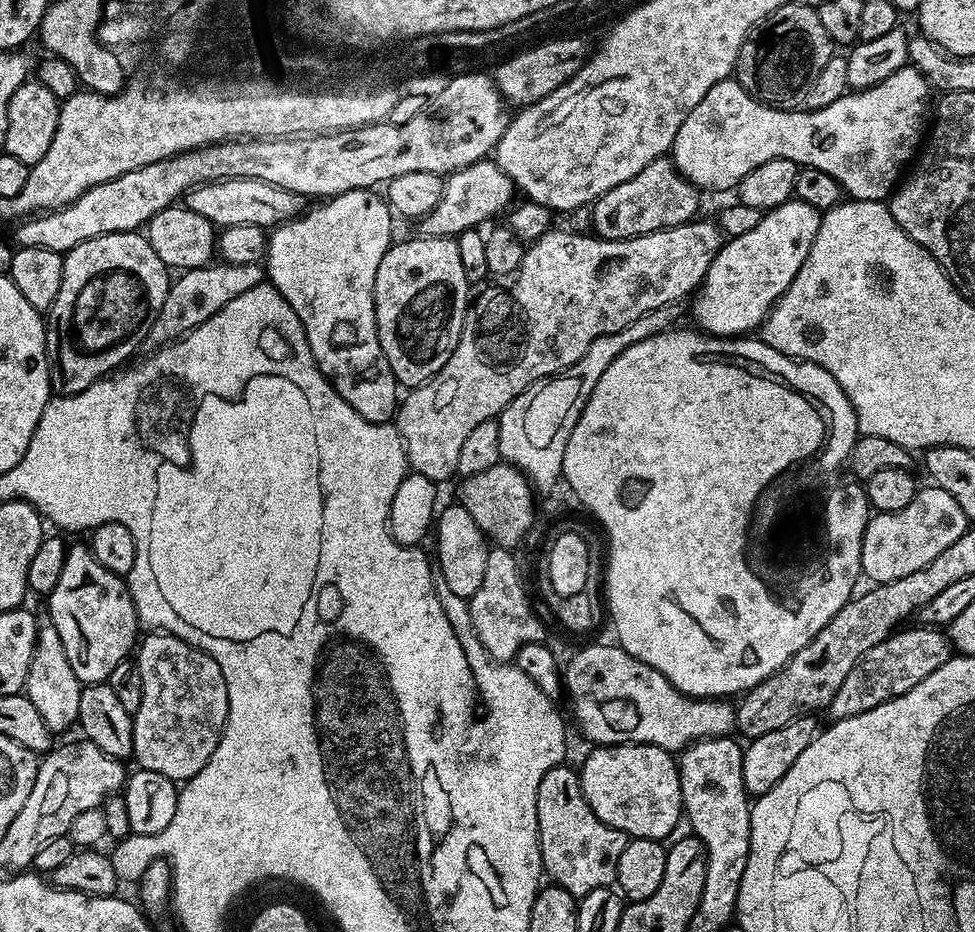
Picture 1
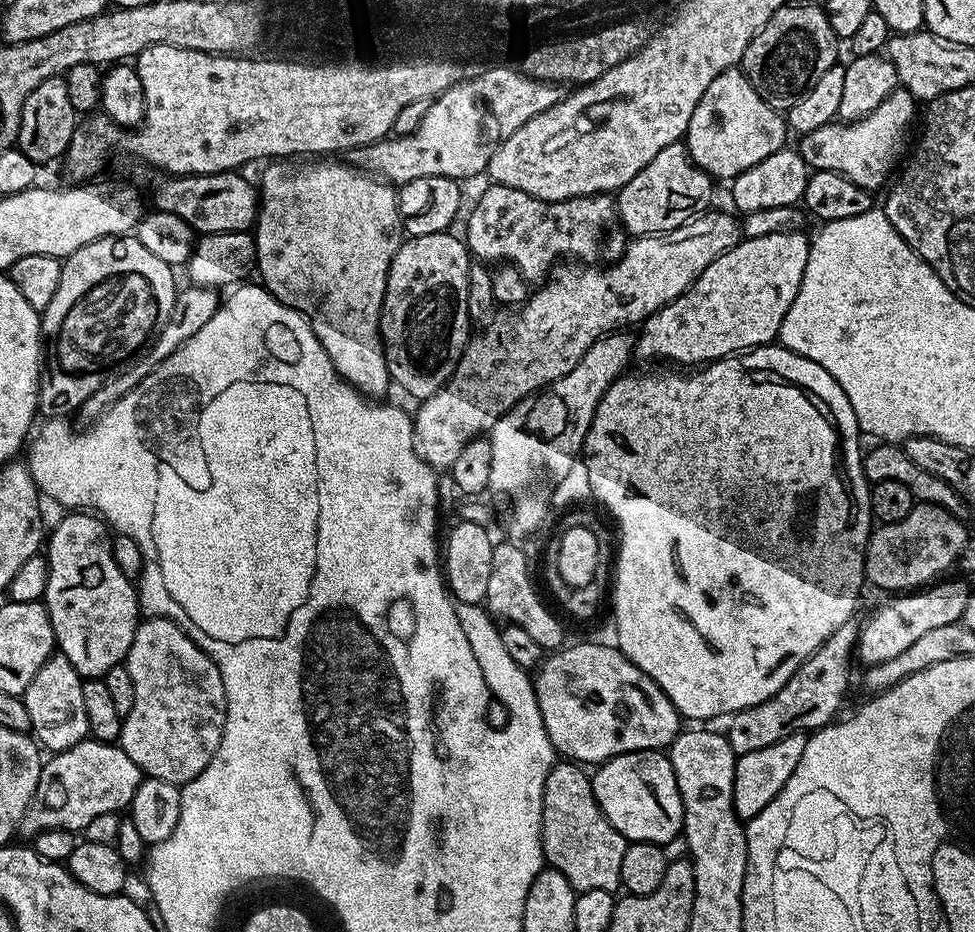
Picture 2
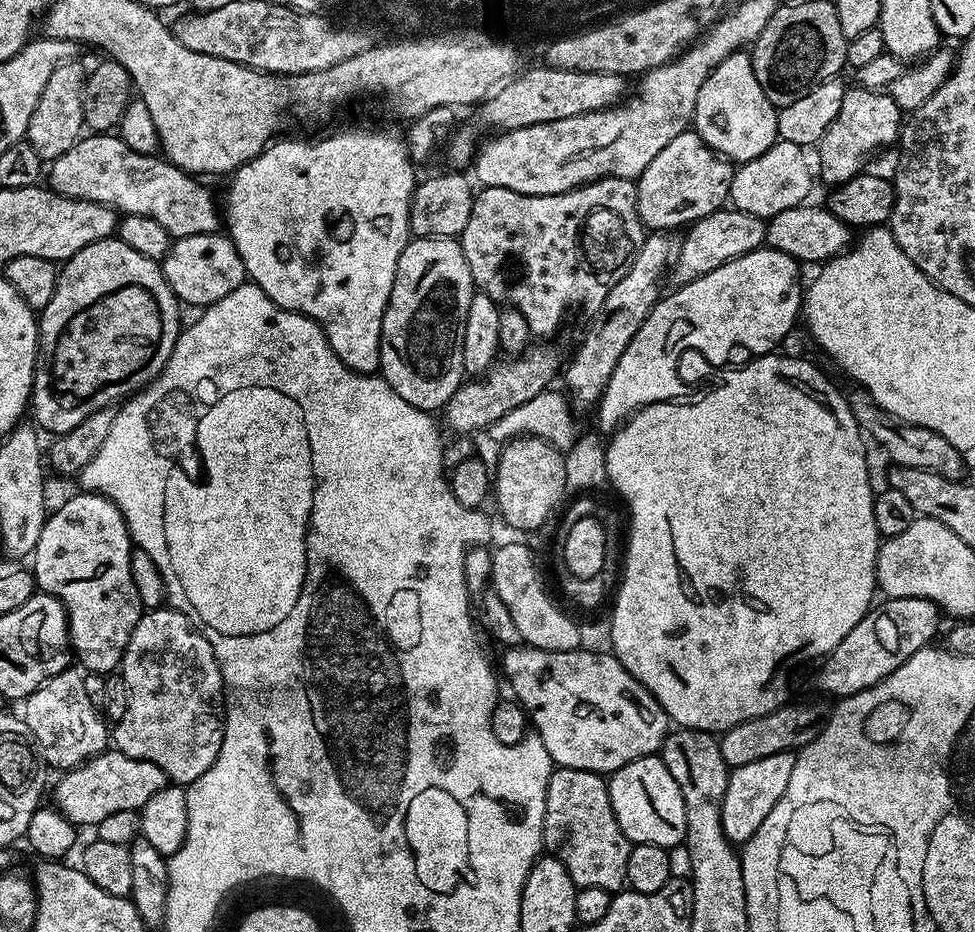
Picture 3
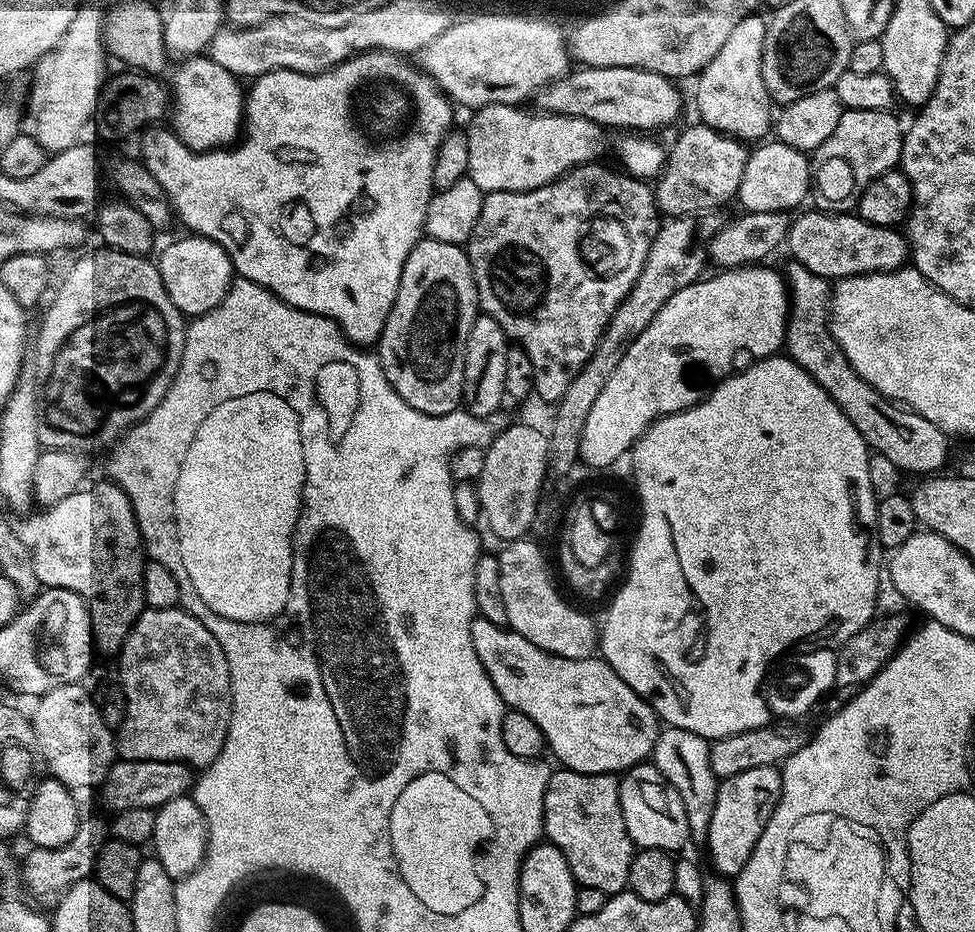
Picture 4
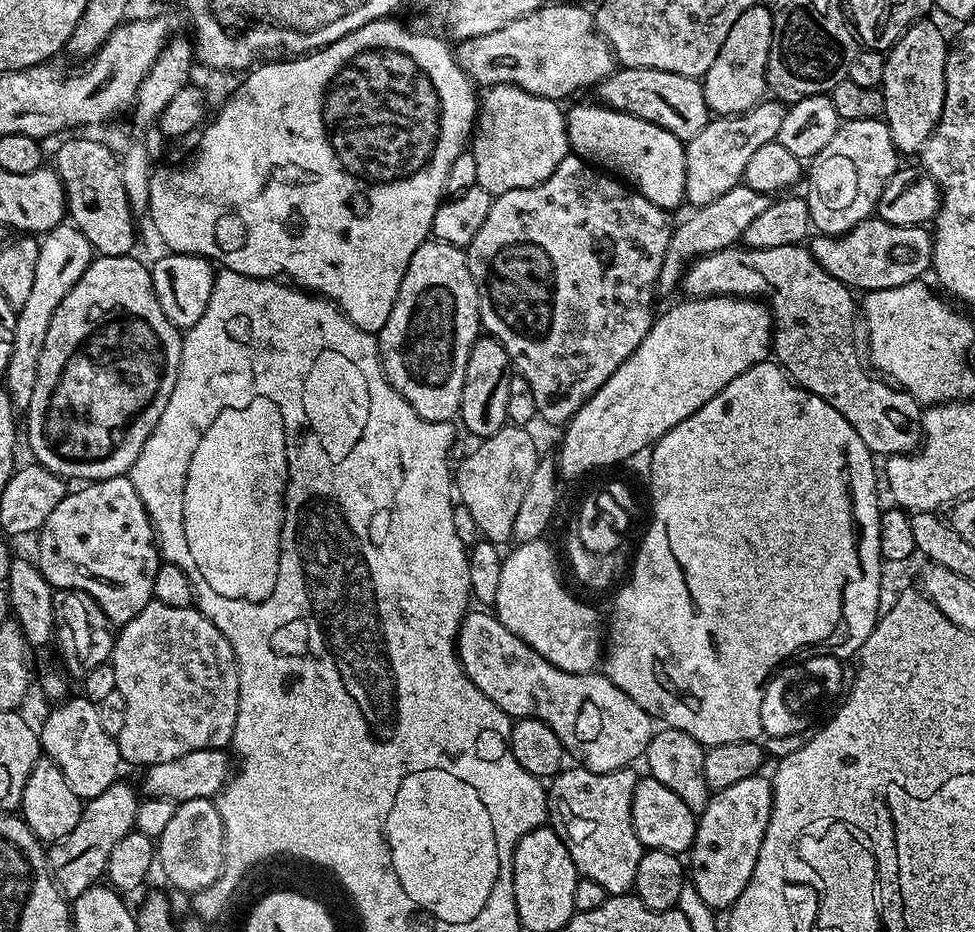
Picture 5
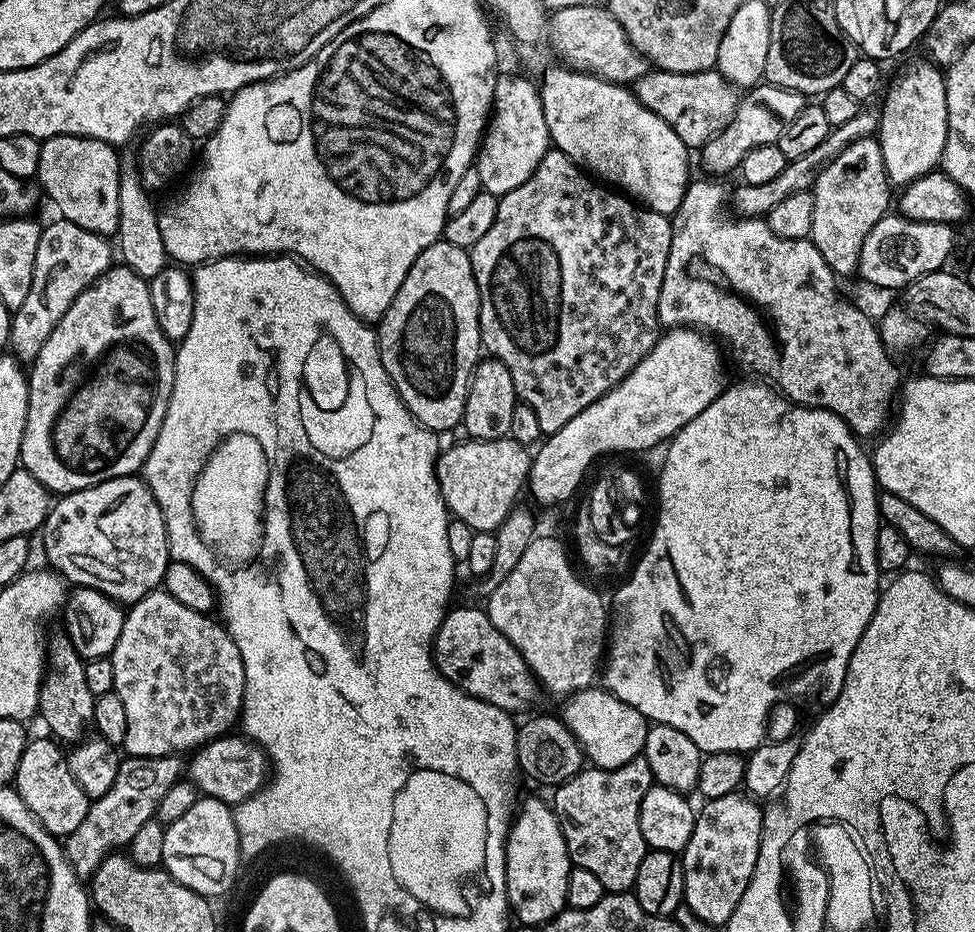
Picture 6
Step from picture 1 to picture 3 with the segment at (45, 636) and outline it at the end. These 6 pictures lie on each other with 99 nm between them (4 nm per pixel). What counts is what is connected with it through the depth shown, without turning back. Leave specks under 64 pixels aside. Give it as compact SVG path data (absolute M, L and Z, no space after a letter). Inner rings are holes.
M70 666L62 670L62 674L54 674L54 678L42 682L42 686L38 686L38 690L31 692L23 701L22 718L30 734L34 734L37 749L49 769L77 768L109 747L109 725L90 702L84 677L85 673L79 667Z

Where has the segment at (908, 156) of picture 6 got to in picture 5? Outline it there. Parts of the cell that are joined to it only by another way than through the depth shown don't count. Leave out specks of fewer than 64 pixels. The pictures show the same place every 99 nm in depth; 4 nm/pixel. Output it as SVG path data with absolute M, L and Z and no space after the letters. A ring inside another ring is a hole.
M925 18L911 24L900 41L886 53L883 119L890 130L890 138L894 138L897 153L919 153L926 138L936 129L944 109L944 71L949 47L949 41L944 41L943 30L932 18Z

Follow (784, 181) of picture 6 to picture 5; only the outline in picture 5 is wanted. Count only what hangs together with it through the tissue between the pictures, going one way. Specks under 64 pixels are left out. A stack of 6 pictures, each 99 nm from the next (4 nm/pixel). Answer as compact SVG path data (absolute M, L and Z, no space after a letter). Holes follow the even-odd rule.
M741 183L734 186L734 190L726 190L726 194L714 198L714 202L692 210L681 224L677 223L673 227L670 246L666 250L666 258L662 258L662 270L656 279L657 289L661 293L672 292L675 288L677 291L684 279L684 271L697 257L739 245L747 228L765 213L766 206L770 206L772 202L773 197L769 193L750 190L750 186Z

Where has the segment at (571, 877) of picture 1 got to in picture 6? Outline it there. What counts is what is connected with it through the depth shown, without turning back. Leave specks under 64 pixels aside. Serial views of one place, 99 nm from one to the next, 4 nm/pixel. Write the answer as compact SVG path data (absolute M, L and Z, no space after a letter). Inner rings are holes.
M641 754L617 768L585 767L578 775L571 776L555 789L554 811L560 820L560 829L566 838L573 865L594 873L609 893L628 892L636 887L638 866L642 866L642 858L650 851L648 843L642 838L640 807L642 798L646 798L646 790L650 790L653 783L650 766Z

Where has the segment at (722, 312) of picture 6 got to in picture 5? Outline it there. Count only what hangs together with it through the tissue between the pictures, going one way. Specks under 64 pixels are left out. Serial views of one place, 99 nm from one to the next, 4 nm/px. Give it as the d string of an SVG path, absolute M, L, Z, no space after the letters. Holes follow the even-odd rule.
M795 244L794 246L774 246L774 250L758 250L757 248L749 248L746 246L733 246L724 248L722 251L715 252L708 256L697 257L684 271L682 292L684 292L683 295L685 297L695 299L700 299L704 296L741 295L749 298L757 298L768 303L769 311L773 317L772 352L777 363L791 376L793 382L799 384L801 388L805 388L810 394L818 394L818 398L830 402L830 406L834 406L834 410L838 410L838 414L842 414L842 418L846 418L846 422L850 426L854 426L857 440L862 441L869 452L873 454L884 452L883 454L887 454L888 456L903 456L916 451L916 449L920 447L922 443L921 405L916 403L915 398L913 398L909 392L893 386L887 379L873 374L867 367L864 369L863 366L860 365L860 352L856 349L855 336L856 324L858 328L858 300L852 297L855 296L853 289L842 282L838 282L838 278L826 274L826 270L822 270L822 266L818 266L818 262L813 258L811 251L809 251L807 247Z

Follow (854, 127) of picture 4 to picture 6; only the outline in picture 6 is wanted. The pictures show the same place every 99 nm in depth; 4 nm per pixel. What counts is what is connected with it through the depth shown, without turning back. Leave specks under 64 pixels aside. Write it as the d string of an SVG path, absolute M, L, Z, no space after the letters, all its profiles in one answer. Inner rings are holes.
M879 139L859 140L846 146L846 150L842 150L842 154L835 156L822 174L818 174L816 185L810 191L814 198L812 244L818 246L818 254L826 258L837 277L853 275L866 234L870 234L870 230L874 230L876 223L889 211L890 185Z

